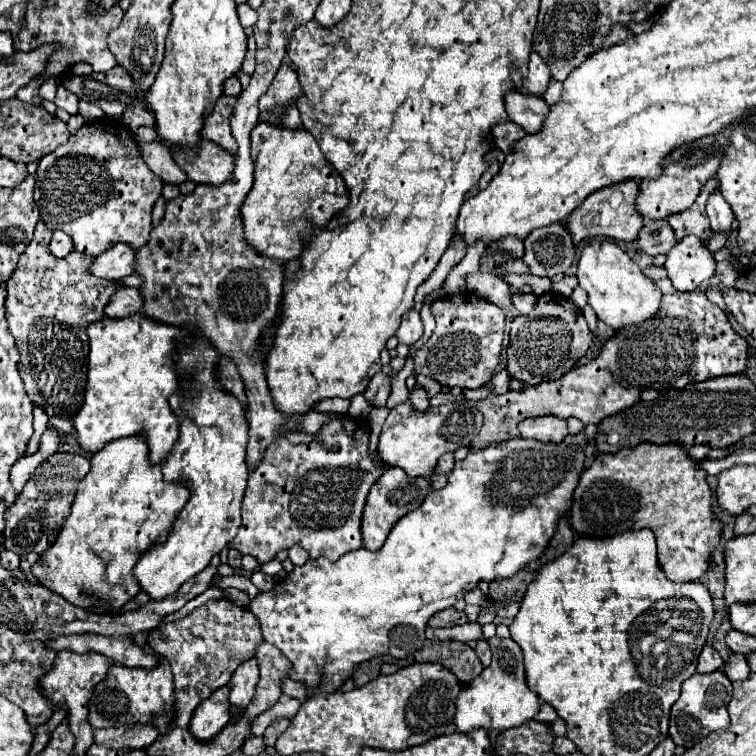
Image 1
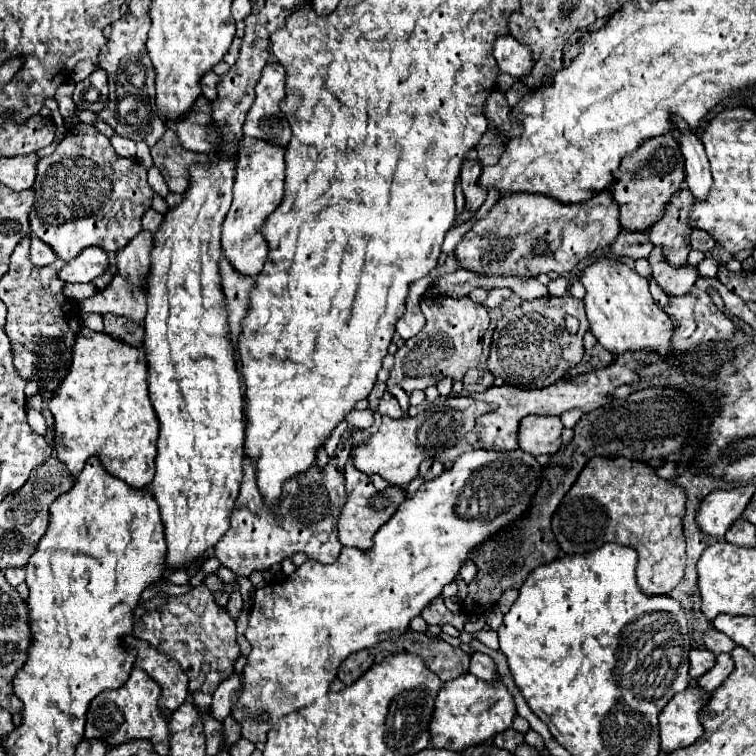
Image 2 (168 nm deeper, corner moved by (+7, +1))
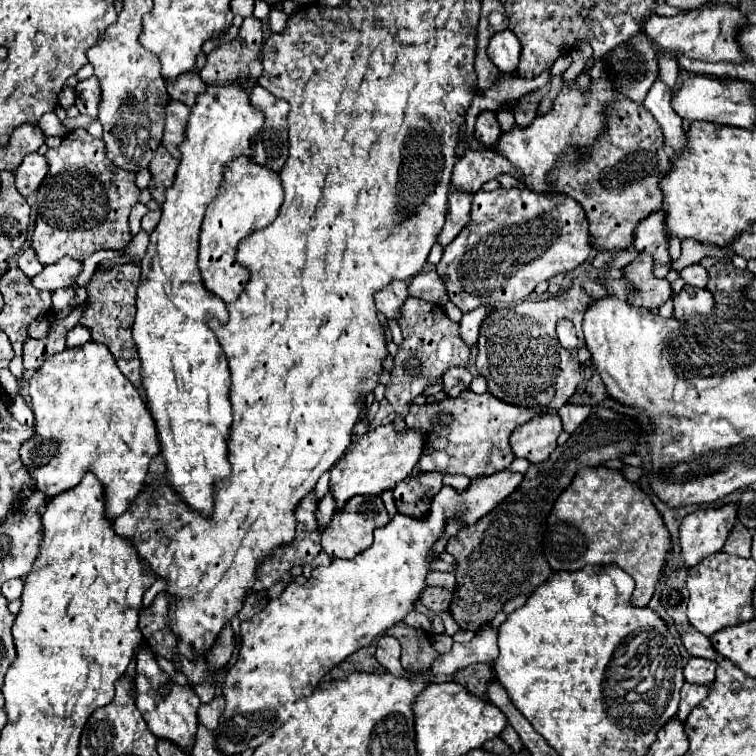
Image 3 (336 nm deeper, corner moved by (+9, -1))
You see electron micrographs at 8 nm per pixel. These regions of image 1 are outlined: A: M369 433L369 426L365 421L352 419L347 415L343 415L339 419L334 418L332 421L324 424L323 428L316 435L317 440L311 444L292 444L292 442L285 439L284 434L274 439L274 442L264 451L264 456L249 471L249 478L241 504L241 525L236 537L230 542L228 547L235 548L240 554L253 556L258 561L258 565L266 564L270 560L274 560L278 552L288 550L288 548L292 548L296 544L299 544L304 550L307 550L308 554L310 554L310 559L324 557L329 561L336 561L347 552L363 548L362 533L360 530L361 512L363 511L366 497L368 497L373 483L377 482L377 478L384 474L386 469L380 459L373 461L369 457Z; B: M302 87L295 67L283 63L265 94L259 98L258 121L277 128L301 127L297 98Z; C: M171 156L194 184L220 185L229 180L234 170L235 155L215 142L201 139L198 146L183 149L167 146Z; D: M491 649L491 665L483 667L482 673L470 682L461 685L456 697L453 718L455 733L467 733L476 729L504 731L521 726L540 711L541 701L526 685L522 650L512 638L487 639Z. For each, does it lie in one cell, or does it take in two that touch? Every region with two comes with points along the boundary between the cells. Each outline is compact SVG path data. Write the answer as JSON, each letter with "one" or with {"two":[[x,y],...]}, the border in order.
{"A":"one","B":"one","C":"one","D":"one"}

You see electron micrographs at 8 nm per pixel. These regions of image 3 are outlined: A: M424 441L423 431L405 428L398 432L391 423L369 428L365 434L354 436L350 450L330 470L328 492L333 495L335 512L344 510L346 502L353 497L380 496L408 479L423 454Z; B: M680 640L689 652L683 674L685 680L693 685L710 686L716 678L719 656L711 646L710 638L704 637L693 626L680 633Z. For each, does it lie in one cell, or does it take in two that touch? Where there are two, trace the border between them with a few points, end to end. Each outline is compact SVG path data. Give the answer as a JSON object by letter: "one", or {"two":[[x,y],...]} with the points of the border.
{"A":"one","B":{"two":[[690,656],[704,658],[717,661]]}}

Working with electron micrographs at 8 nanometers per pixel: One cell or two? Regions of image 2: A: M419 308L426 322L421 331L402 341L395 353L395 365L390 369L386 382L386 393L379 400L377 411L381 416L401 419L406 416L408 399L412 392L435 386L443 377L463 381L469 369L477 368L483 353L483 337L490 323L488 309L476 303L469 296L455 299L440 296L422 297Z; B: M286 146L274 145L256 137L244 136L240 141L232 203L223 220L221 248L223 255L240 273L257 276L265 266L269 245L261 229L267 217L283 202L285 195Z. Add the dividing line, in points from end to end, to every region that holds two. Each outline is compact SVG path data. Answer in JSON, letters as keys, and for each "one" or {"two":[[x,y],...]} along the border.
{"A":{"two":[[386,392],[389,392],[405,411]]},"B":"one"}

